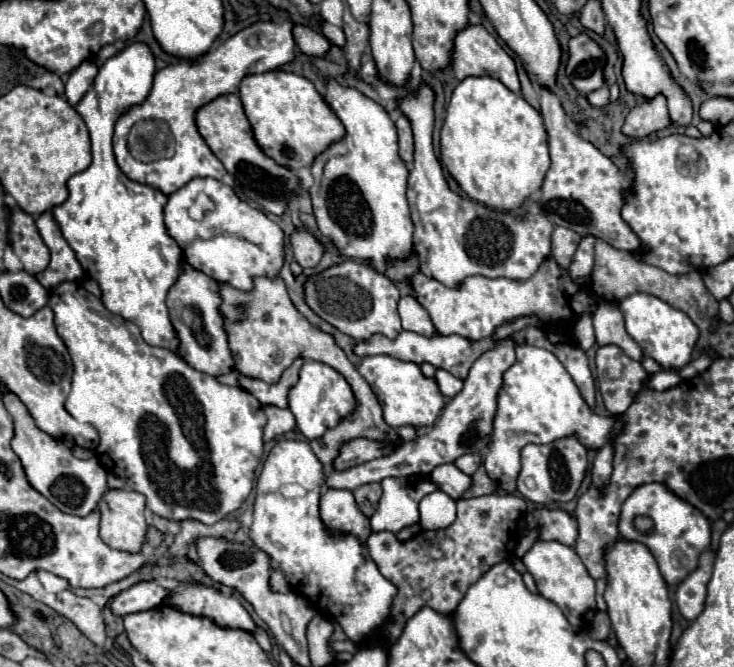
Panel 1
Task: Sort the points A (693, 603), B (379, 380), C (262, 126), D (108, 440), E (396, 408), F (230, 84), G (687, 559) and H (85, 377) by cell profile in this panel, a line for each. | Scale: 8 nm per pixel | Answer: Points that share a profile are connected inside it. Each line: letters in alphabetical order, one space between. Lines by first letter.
A
B E
C
D H
F
G

